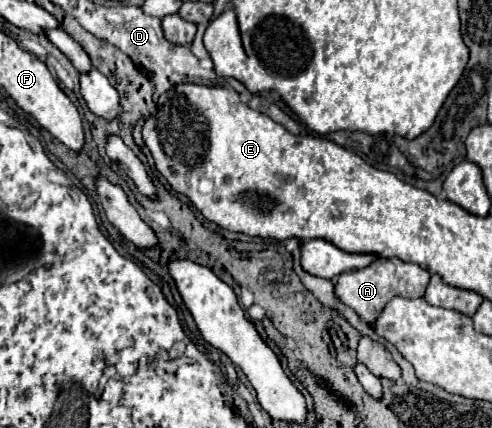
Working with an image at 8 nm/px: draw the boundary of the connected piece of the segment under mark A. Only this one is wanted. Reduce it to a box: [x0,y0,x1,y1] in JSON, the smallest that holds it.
[334,257,430,325]

